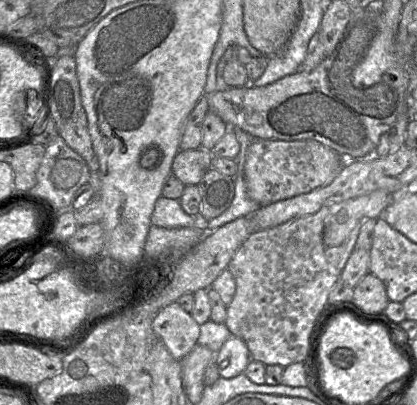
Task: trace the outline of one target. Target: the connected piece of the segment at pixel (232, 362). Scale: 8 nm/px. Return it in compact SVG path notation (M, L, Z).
M231 336L215 355L219 376L226 379L242 374L251 360L246 344L235 336Z

